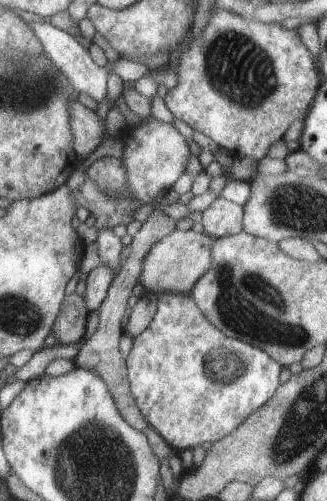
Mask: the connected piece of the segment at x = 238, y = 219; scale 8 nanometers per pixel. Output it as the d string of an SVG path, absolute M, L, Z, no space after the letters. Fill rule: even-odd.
M219 197L203 212L204 232L215 240L243 231L243 208Z

